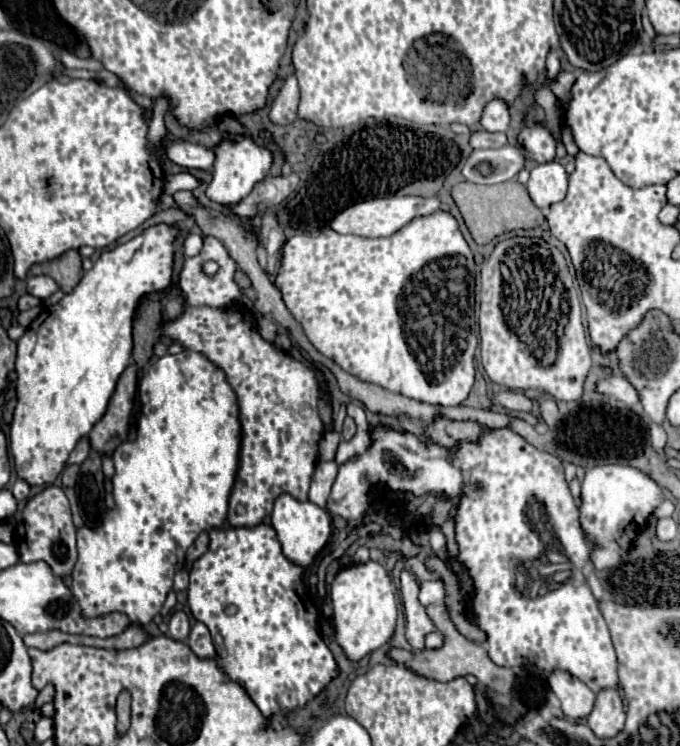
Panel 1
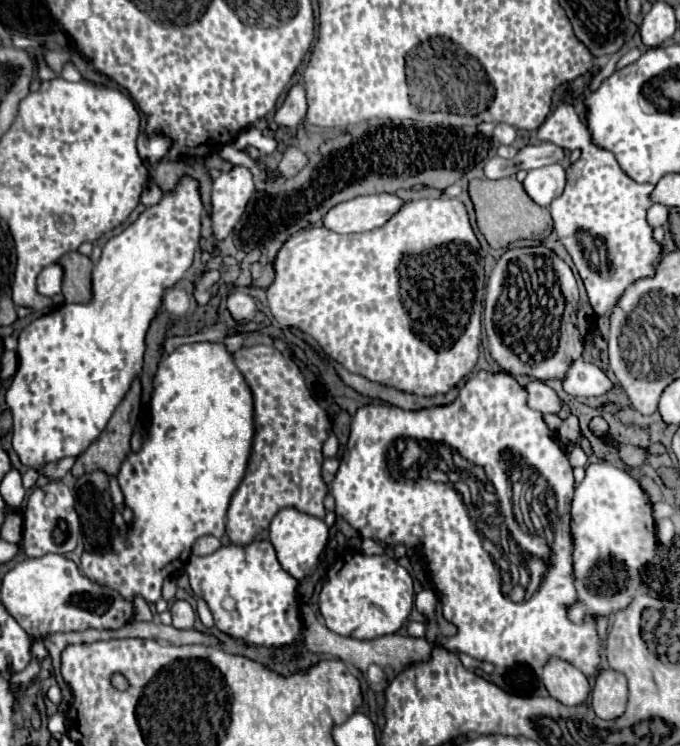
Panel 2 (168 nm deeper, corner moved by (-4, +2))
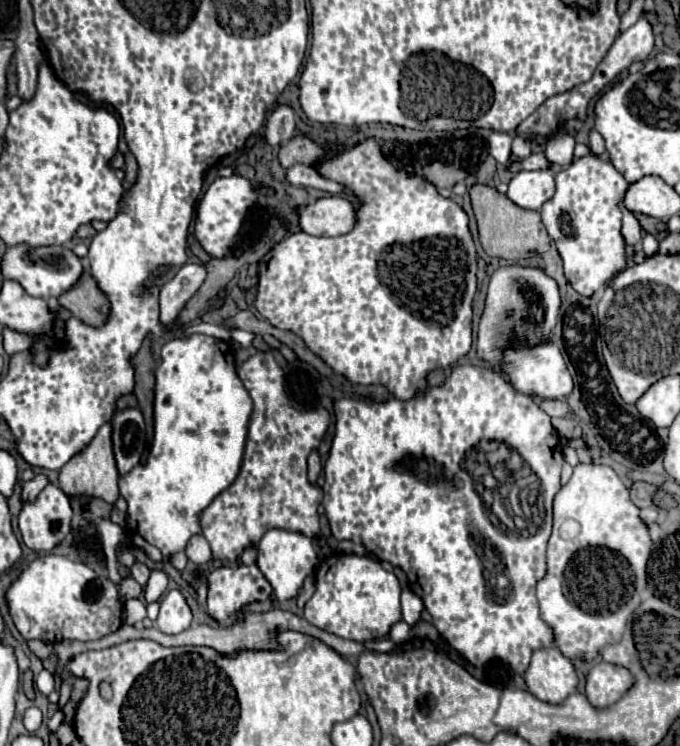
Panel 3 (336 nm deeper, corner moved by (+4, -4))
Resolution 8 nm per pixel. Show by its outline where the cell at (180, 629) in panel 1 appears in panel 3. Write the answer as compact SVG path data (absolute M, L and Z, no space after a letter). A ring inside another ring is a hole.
M168 591L160 601L156 625L162 633L182 633L192 623L192 611L180 591Z

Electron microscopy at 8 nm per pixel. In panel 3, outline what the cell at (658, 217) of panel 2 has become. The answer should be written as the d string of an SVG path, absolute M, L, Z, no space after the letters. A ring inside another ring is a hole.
M624 209L624 219L622 219L622 235L626 237L628 245L636 245L642 239L642 225L638 221L638 217Z

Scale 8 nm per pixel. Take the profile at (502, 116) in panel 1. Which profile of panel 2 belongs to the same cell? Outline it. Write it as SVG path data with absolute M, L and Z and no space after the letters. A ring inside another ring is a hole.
M498 123L496 129L494 129L494 135L498 137L498 141L502 145L512 145L514 139L516 139L516 129L510 127L510 125L506 125L506 123Z

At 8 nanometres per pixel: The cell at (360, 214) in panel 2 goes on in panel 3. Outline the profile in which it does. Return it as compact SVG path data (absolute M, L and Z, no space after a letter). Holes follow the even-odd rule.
M324 197L302 209L300 225L314 237L340 237L354 229L356 213L356 203L344 197Z

